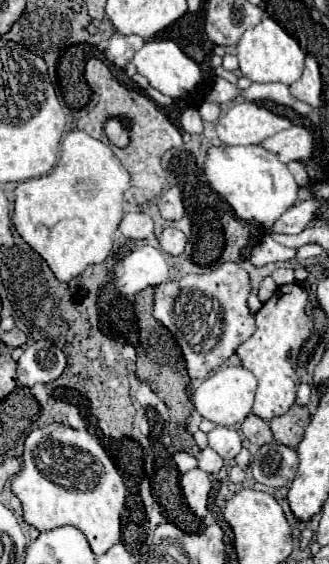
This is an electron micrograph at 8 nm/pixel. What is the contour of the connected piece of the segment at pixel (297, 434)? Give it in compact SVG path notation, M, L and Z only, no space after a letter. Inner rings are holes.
M293 404L287 414L277 416L269 422L275 442L289 446L293 450L301 442L307 424L309 424L309 410L307 410L307 406L299 406L299 404Z

